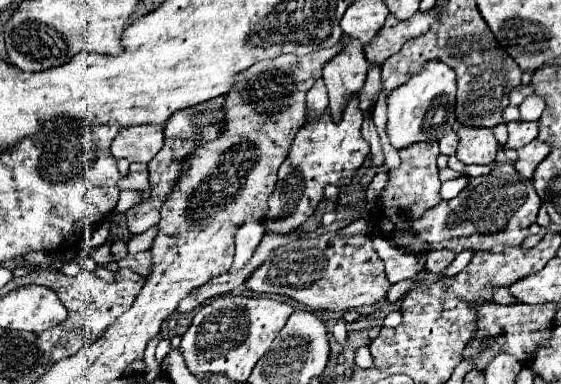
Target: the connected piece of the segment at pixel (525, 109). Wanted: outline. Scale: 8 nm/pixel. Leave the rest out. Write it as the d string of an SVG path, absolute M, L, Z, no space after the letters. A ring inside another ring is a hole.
M537 95L527 97L527 99L519 105L521 121L539 121L543 109L545 109L545 101L543 101L541 97L537 97Z

